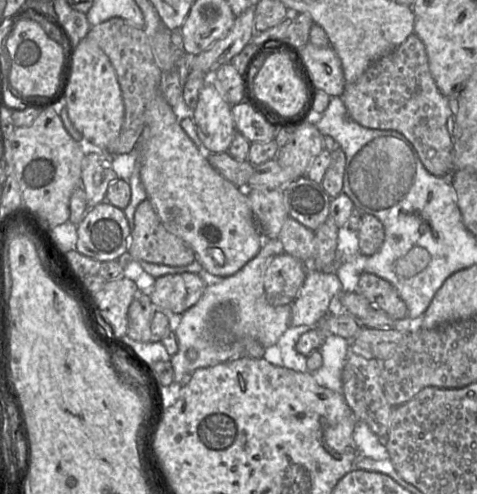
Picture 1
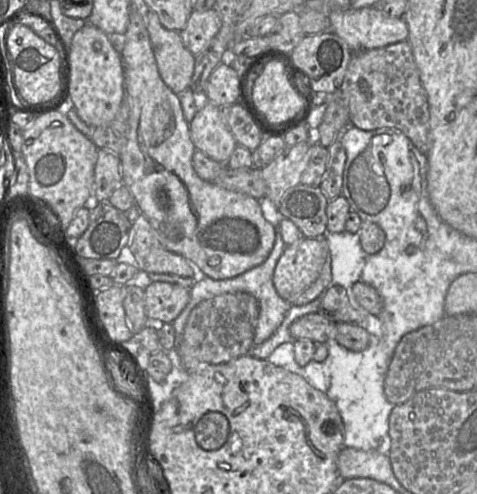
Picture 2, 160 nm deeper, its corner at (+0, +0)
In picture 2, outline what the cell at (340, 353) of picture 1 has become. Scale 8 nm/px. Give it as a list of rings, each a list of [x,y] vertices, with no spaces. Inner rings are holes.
[[[372,313],[366,314],[363,321],[364,327],[370,334],[368,347],[361,352],[354,352],[340,345],[335,339],[329,339],[326,343],[328,356],[323,362],[316,362],[313,359],[305,366],[300,366],[294,357],[293,341],[279,345],[267,358],[271,363],[286,370],[302,376],[312,387],[326,394],[335,402],[341,415],[344,425],[344,447],[352,447],[359,450],[376,450],[378,453],[390,455],[391,440],[388,435],[389,416],[395,405],[390,403],[384,393],[384,379],[388,370],[391,357],[385,351],[385,341],[381,319]]]

